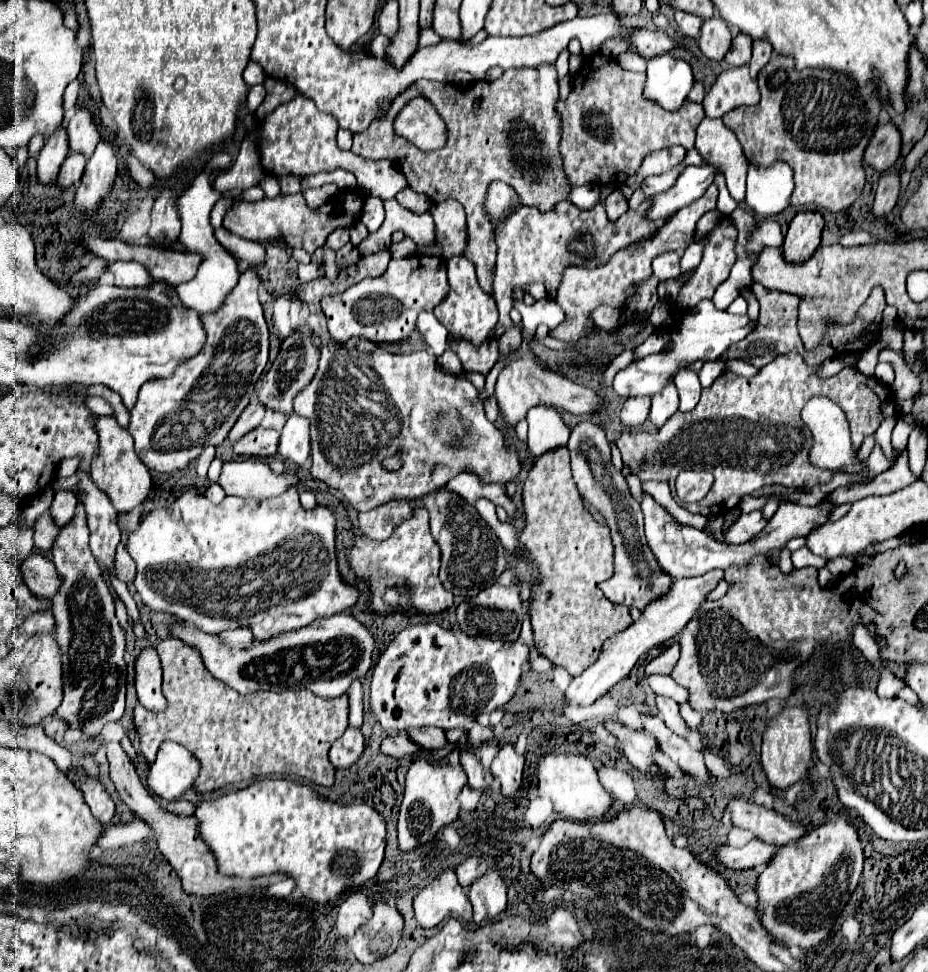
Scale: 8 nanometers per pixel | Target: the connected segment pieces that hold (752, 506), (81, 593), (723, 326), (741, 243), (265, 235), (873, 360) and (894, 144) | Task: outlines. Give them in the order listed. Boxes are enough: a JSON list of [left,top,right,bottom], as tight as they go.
[[741,495,771,513],[51,500,125,736],[612,298,755,398],[731,208,757,258],[223,190,365,254],[857,342,881,376],[863,122,901,172]]

